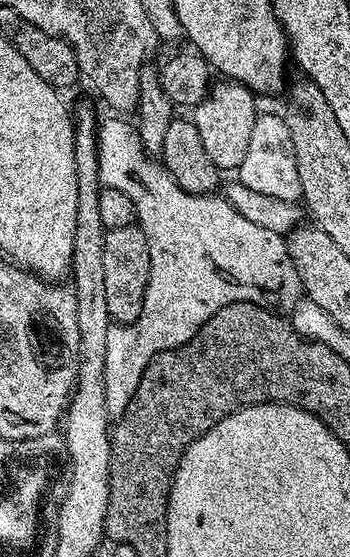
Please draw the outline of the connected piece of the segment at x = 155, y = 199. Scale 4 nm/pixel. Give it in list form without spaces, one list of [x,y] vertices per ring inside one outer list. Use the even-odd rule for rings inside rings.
[[[117,114],[110,117],[110,120],[102,119],[97,129],[99,178],[104,187],[123,190],[123,194],[135,202],[136,223],[145,229],[151,250],[151,278],[147,282],[147,294],[137,322],[110,326],[107,330],[105,402],[110,417],[120,418],[127,410],[149,361],[161,352],[183,346],[214,314],[223,310],[223,306],[231,306],[231,302],[251,302],[289,314],[303,298],[303,289],[295,266],[285,255],[285,241],[280,235],[244,220],[234,212],[224,195],[200,196],[180,188],[164,164],[145,149],[136,123],[128,124],[125,121],[128,119]]]

